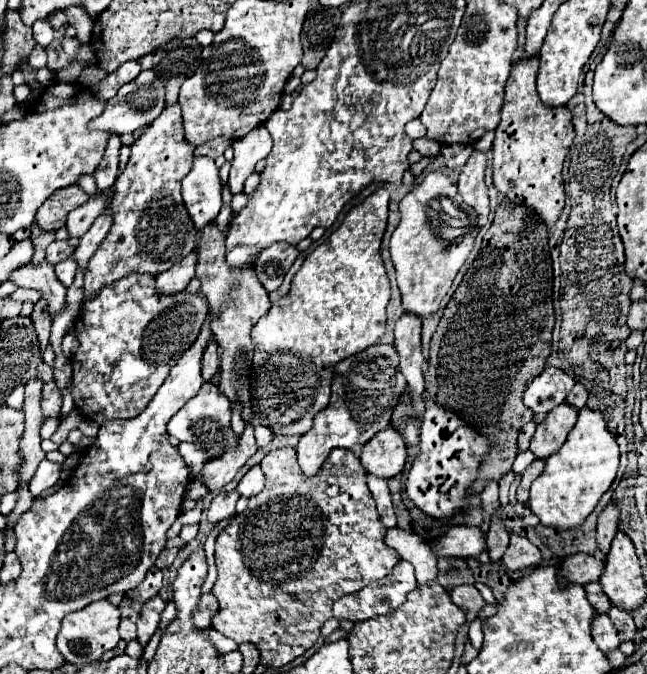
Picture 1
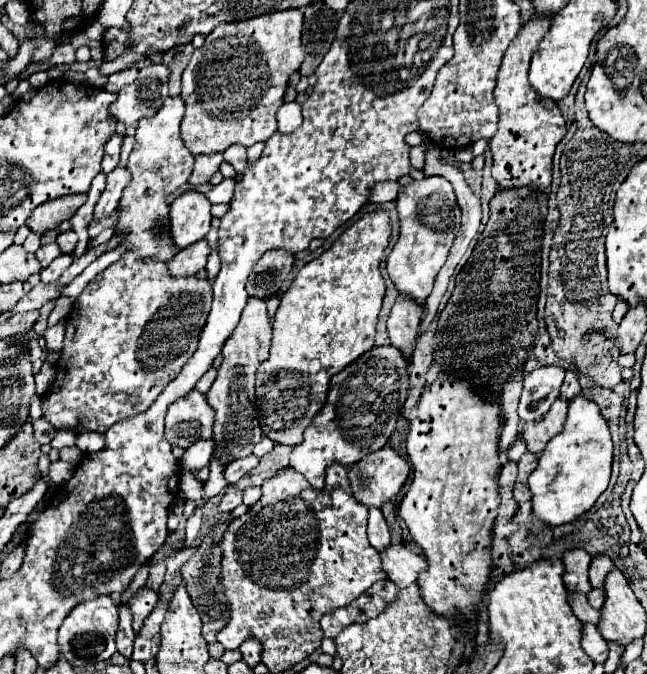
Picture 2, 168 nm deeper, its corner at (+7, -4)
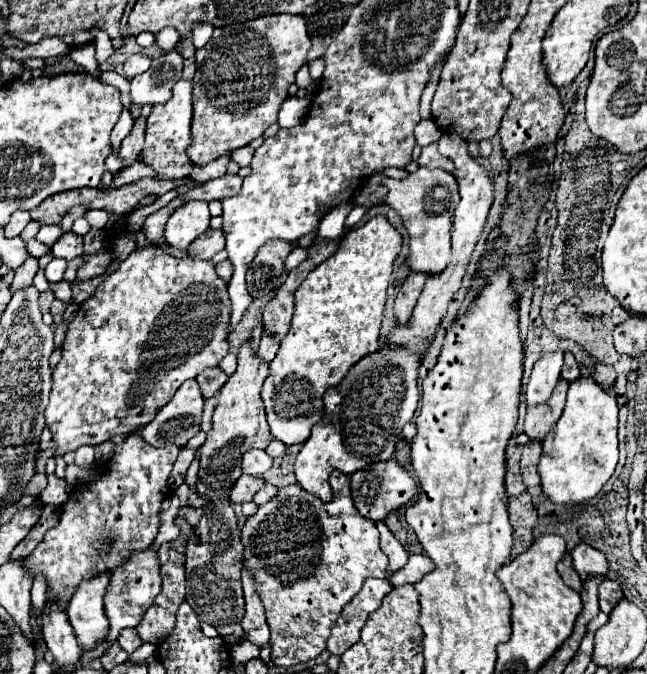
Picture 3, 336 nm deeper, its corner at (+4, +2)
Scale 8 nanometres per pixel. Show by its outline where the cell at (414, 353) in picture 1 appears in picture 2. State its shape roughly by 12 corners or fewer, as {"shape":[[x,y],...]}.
{"shape":[[398,296],[388,316],[390,344],[408,360],[422,306]]}

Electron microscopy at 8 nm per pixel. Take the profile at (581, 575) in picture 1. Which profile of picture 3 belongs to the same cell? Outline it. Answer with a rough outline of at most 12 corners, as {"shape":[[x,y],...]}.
{"shape":[[577,544],[573,568],[583,582],[605,576],[605,554],[589,544]]}

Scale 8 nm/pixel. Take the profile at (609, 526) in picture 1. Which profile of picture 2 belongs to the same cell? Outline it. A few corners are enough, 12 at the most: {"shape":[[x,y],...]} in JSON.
{"shape":[[596,554],[590,564],[592,588],[602,588],[612,560]]}

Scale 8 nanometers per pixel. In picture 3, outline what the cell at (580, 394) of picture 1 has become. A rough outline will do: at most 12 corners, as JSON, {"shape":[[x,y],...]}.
{"shape":[[565,352],[561,378],[575,382],[579,378],[579,364],[571,352]]}

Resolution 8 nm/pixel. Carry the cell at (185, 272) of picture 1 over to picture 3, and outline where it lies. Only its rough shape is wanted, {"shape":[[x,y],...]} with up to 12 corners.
{"shape":[[209,228],[191,242],[189,256],[211,260],[225,248],[223,232]]}

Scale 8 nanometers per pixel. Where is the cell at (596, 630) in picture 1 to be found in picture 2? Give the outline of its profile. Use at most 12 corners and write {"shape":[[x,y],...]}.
{"shape":[[568,594],[572,612],[582,624],[600,622],[600,612],[586,602],[586,594]]}

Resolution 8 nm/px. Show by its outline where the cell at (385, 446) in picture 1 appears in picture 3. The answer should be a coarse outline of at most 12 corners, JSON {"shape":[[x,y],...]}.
{"shape":[[395,460],[351,476],[359,514],[373,522],[415,502],[417,484]]}

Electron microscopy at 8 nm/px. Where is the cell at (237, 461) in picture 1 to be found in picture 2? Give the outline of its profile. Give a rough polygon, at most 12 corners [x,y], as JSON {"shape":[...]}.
{"shape":[[256,456],[228,462],[224,478],[232,486],[258,464]]}

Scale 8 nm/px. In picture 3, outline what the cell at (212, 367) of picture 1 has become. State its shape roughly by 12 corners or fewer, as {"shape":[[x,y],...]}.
{"shape":[[221,368],[197,376],[203,398],[211,398],[227,382]]}

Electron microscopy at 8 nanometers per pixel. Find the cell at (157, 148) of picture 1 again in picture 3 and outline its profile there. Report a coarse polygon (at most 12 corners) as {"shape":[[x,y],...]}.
{"shape":[[193,80],[147,118],[143,162],[157,178],[187,178]]}

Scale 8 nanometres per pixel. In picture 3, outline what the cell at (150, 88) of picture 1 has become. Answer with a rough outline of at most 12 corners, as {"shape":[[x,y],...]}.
{"shape":[[179,52],[131,80],[135,104],[165,104],[181,78]]}

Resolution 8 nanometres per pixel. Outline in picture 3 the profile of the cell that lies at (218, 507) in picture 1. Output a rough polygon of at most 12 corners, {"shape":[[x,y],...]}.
{"shape":[[243,474],[231,488],[231,502],[251,502],[263,488],[261,476]]}

